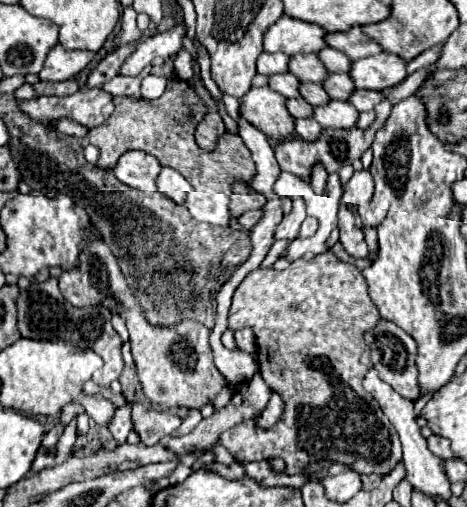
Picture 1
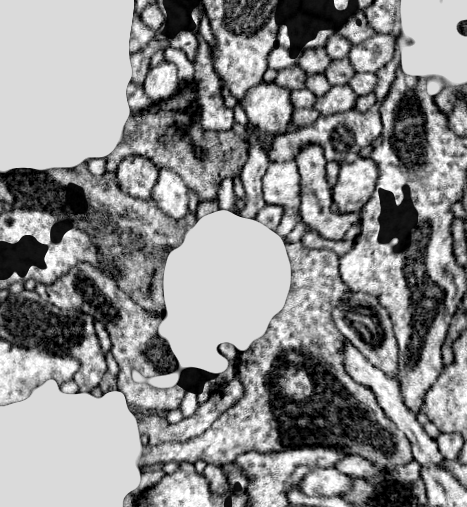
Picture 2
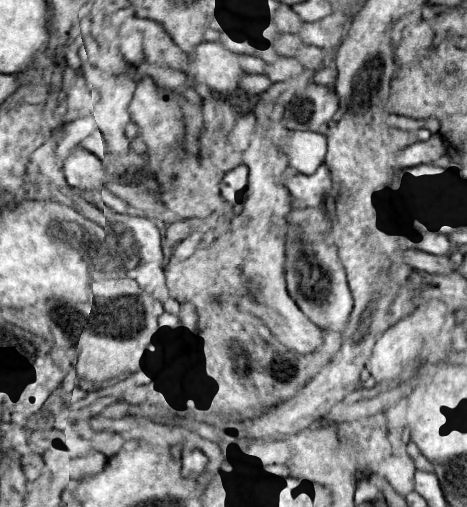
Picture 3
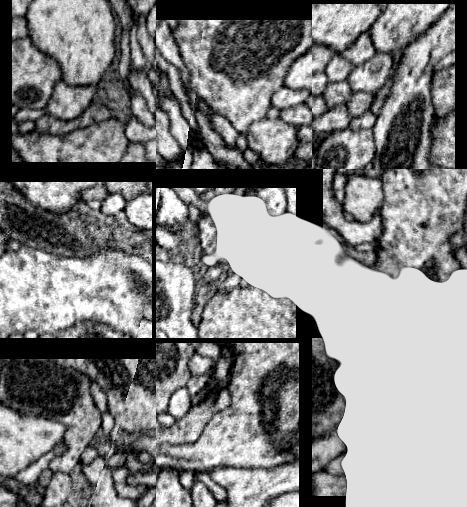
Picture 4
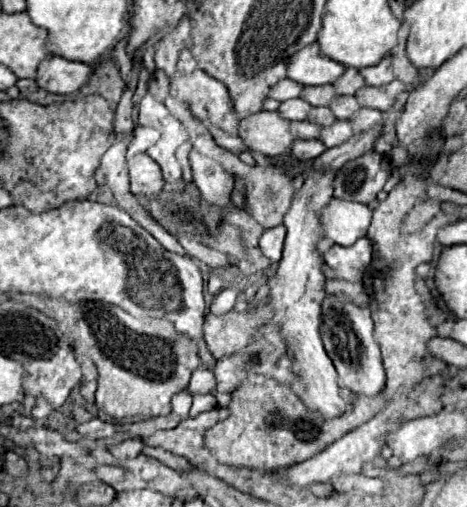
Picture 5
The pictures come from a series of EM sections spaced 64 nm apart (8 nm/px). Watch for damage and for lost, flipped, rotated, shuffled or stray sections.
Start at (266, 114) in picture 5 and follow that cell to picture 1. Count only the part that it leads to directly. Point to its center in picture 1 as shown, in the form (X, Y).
(267, 109)

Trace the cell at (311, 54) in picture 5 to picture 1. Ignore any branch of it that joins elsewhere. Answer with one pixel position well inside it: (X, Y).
(288, 35)

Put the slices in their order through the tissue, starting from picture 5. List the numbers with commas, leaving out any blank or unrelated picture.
5, 3, 4, 2, 1

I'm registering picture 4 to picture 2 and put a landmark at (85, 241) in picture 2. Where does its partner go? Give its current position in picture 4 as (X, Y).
(90, 283)

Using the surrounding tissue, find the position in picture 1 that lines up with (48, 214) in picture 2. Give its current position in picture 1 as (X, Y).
(71, 197)

